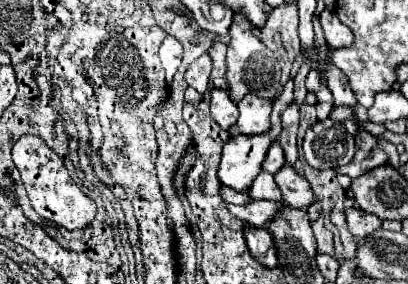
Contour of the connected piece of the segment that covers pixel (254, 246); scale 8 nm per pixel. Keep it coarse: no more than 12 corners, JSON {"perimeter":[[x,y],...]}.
{"perimeter":[[246,225],[244,239],[252,257],[276,267],[276,247],[264,227]]}

